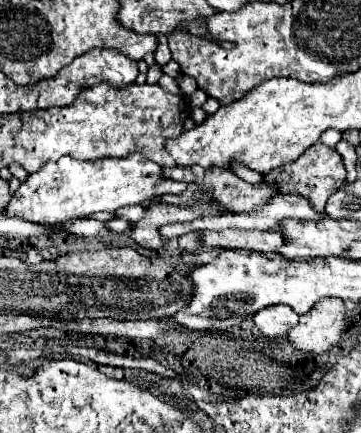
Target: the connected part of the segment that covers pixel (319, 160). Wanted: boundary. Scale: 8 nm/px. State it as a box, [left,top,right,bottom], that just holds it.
[267,143,345,209]

